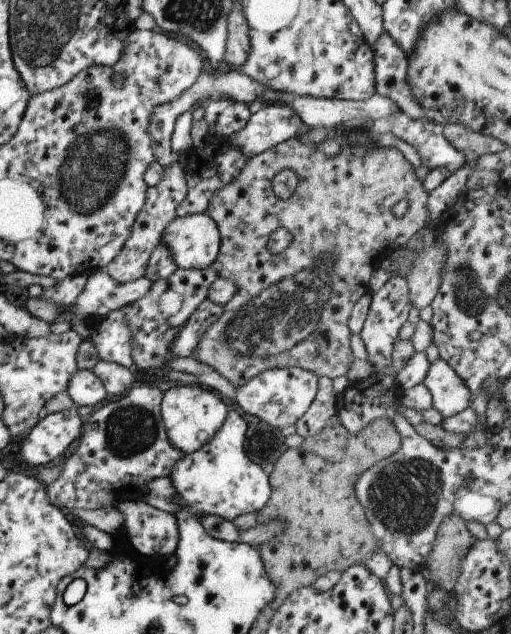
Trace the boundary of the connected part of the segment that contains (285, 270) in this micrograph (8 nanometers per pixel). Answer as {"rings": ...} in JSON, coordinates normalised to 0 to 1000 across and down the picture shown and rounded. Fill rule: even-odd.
{"rings":[[[583,211],[546,224],[532,230],[530,235],[519,237],[501,246],[491,246],[470,267],[468,276],[458,284],[425,300],[407,317],[401,336],[421,350],[429,366],[429,396],[417,410],[413,421],[425,429],[427,435],[456,445],[460,457],[456,465],[432,483],[431,498],[389,530],[389,536],[378,552],[378,566],[391,574],[403,574],[427,587],[434,596],[442,596],[458,610],[472,610],[493,595],[509,590],[513,585],[534,582],[536,577],[575,577],[613,587],[620,595],[640,593],[654,595],[677,593],[683,574],[691,562],[681,546],[687,524],[679,517],[679,502],[687,494],[693,478],[722,457],[722,438],[728,427],[740,420],[740,415],[757,409],[769,394],[789,390],[826,358],[834,355],[840,344],[832,322],[840,303],[826,295],[828,282],[812,276],[808,262],[787,248],[783,238],[765,230],[712,233],[708,229],[689,230],[673,229],[665,232],[654,246],[638,246],[626,230],[616,232],[603,226],[593,226]],[[566,265],[583,281],[575,304],[562,315],[548,315],[532,304],[528,285],[540,271]],[[781,315],[798,315],[798,339],[791,344],[775,344],[767,339],[767,325]],[[544,358],[556,358],[571,369],[573,377],[560,393],[546,401],[530,401],[521,393],[521,379],[524,371]]]}

